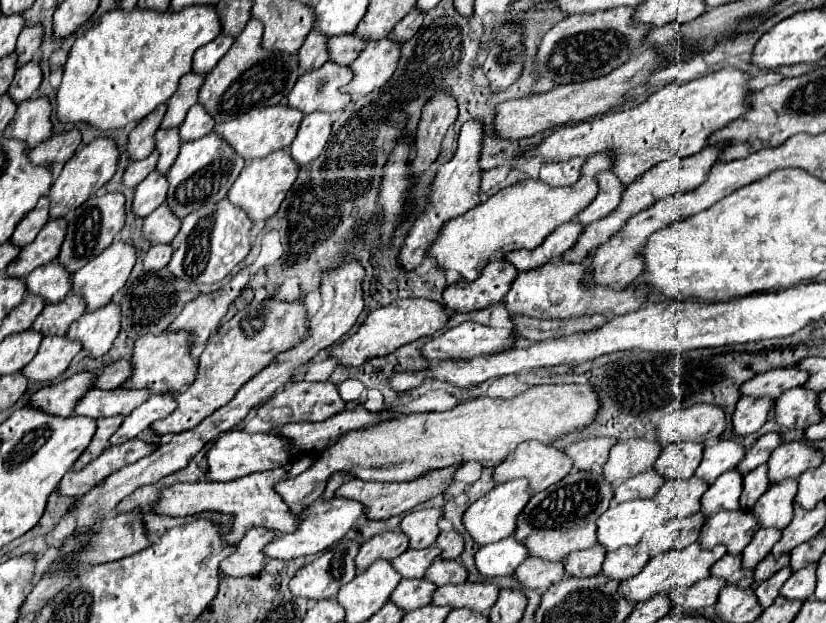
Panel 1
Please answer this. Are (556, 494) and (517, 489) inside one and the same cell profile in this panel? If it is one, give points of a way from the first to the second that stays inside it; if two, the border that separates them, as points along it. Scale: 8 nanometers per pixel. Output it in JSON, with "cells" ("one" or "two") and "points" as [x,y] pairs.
{"cells":"two","points":[[514,535],[517,517],[528,503],[528,500],[530,500],[531,495]]}

